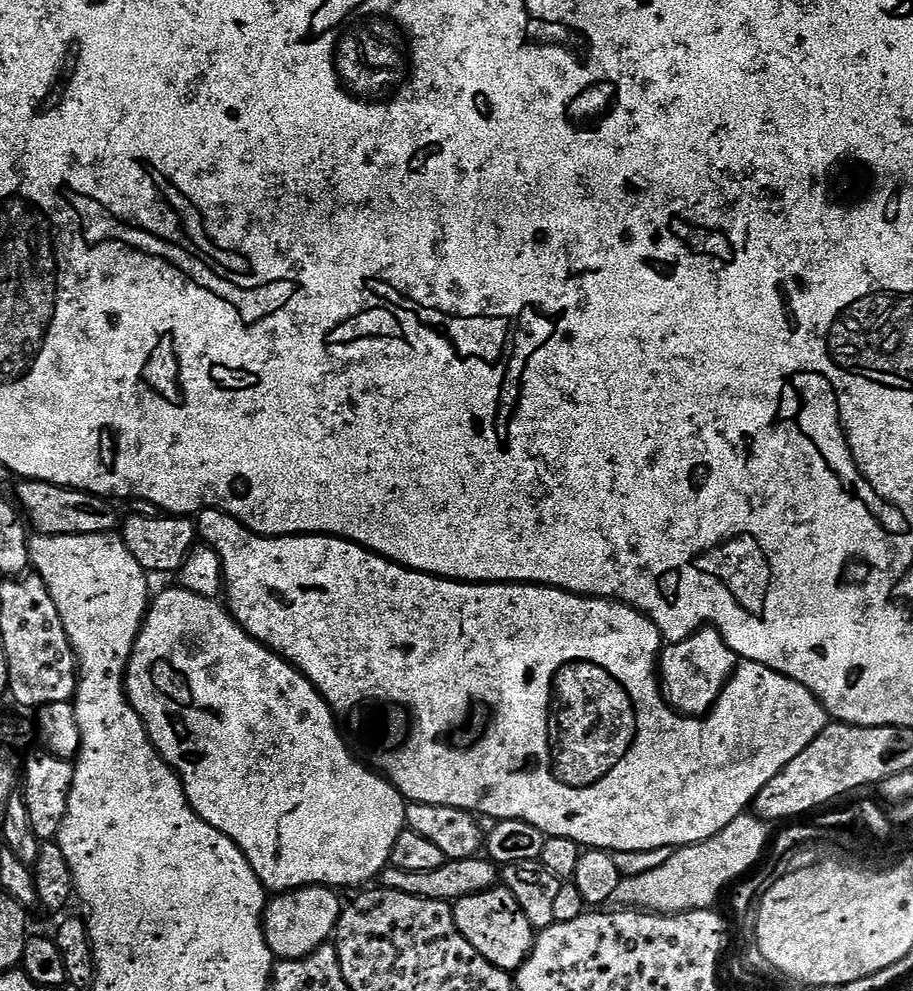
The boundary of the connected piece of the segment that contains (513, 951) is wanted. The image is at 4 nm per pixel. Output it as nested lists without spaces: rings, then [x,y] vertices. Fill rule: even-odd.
[[[497,886],[482,894],[455,901],[452,913],[466,942],[470,942],[470,946],[474,946],[474,950],[478,950],[482,958],[486,958],[503,972],[515,973],[516,969],[528,961],[534,943],[534,930],[526,914],[522,914],[522,906],[514,902],[514,894],[510,894],[507,888]]]

